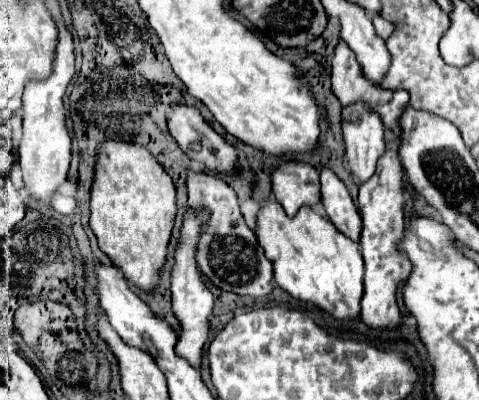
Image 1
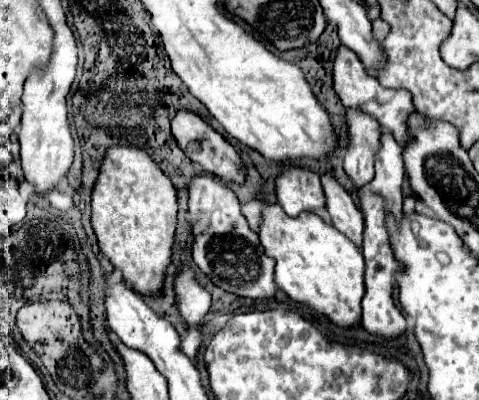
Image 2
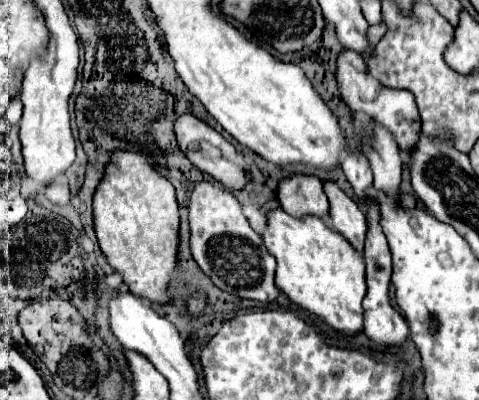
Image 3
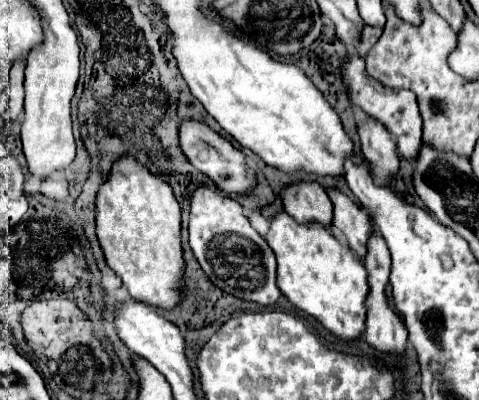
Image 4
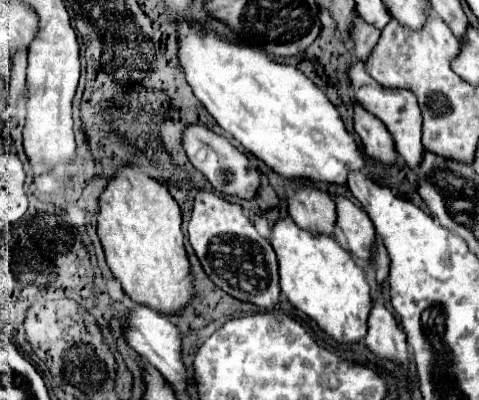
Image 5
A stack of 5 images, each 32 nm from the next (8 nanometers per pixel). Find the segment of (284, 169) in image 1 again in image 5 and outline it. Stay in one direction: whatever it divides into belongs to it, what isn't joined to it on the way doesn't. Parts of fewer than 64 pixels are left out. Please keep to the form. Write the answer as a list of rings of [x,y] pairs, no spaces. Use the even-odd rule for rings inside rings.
[[[302,186],[288,198],[290,218],[308,232],[334,236],[336,232],[336,202],[314,186]]]

